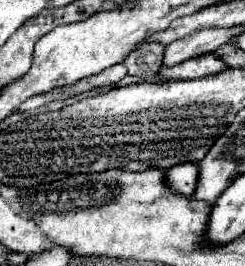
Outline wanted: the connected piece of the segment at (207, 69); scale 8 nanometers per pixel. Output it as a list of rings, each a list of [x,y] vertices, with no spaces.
[[[206,53],[206,55],[198,55],[194,59],[186,59],[172,67],[162,65],[158,75],[166,77],[166,79],[198,79],[198,77],[220,73],[224,69],[228,69],[226,63],[222,63],[214,53]]]

